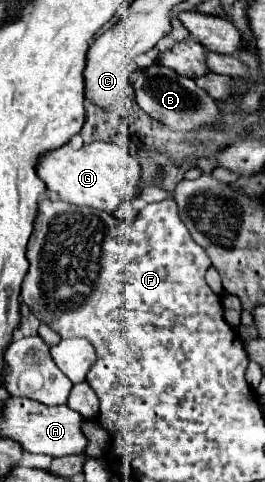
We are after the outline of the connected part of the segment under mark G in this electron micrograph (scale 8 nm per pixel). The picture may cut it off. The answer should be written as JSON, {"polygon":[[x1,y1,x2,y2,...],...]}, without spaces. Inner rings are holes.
{"polygon":[[96,141,84,145,82,149,64,145,44,155,36,171,48,189,56,191,62,201,72,205,88,205,106,213,116,213,124,201,134,201,140,197,140,165,116,143]]}

